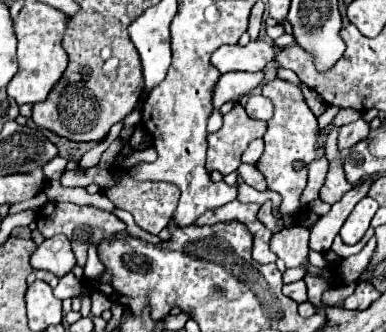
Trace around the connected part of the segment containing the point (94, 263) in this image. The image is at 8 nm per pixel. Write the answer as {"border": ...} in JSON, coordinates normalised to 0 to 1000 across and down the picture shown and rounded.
{"border":[[[231,735],[225,789],[218,804],[218,834],[254,837],[269,813],[272,804],[254,774],[249,744],[241,735]]]}

